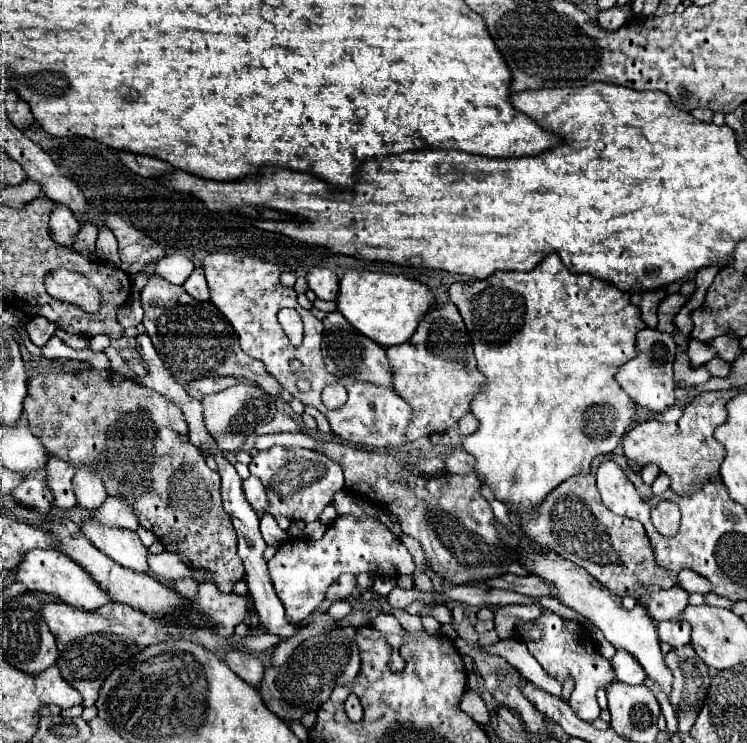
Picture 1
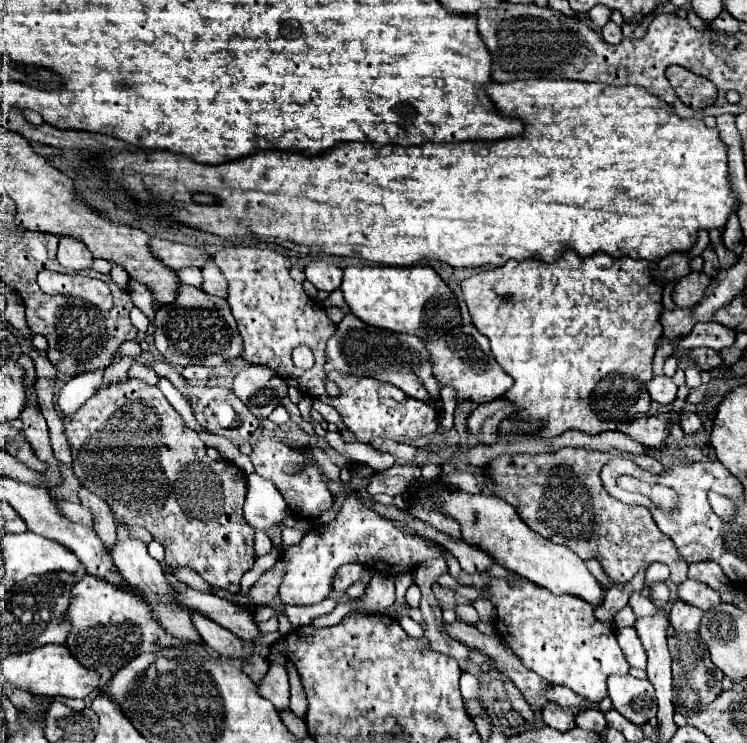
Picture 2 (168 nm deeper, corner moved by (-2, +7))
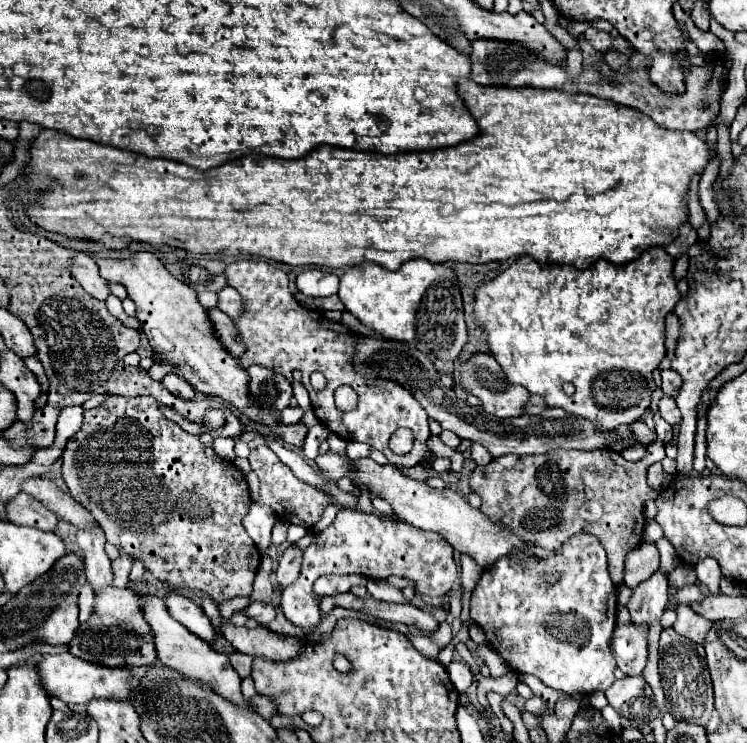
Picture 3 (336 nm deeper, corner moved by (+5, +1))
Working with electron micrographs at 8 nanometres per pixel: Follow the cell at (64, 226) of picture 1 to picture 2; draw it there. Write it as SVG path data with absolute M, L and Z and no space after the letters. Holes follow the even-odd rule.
M59 237L57 261L71 271L91 269L93 265L93 257L87 253L87 247L79 245L79 241L71 241L71 237Z

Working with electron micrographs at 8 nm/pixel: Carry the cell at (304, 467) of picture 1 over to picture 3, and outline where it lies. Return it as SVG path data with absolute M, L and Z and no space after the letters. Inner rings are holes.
M258 445L256 449L252 449L252 453L248 455L248 461L260 481L260 501L270 505L276 511L276 515L288 523L302 525L302 527L314 527L322 511L330 505L330 497L326 497L320 489L296 479L294 473L266 445Z

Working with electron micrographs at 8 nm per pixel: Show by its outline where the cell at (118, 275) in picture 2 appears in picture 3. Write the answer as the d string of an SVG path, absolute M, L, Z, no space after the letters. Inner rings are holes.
M108 295L106 307L108 307L108 311L110 311L114 317L118 317L120 321L124 321L124 319L128 317L128 315L124 313L124 309L122 309L122 301L120 301L116 295Z

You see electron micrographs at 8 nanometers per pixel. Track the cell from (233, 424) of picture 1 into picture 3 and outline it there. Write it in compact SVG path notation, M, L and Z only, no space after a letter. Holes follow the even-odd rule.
M252 365L246 369L250 383L248 383L248 397L260 409L282 411L288 407L292 399L292 385L272 369Z

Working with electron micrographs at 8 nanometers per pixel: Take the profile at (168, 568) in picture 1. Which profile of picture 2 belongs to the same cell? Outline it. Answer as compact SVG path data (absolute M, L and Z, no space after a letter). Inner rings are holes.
M177 569L177 571L173 571L173 575L179 579L179 581L183 581L183 583L187 583L191 589L199 589L199 591L211 591L211 585L205 581L205 579L201 579L193 569Z

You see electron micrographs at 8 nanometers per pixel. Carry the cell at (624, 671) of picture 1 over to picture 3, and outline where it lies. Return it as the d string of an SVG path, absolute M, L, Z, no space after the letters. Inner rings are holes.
M634 623L618 625L612 635L612 653L626 675L640 675L648 659L648 631Z

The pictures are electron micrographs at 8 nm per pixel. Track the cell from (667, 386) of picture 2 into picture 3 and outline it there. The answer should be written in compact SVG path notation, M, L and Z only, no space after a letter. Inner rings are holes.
M664 395L664 397L660 399L660 403L658 403L658 411L660 411L660 415L662 415L670 425L680 423L680 411L678 411L676 401L674 401L672 397Z

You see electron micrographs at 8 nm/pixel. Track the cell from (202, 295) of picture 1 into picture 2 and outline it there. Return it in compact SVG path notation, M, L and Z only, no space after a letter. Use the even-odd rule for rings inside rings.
M213 259L207 261L207 265L203 267L203 291L215 297L223 297L223 299L227 297L227 279L213 263Z

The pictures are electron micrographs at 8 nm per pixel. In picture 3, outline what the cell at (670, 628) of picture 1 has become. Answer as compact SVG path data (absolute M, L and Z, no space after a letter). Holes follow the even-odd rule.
M678 605L676 615L678 615L678 619L672 625L672 629L676 633L680 633L682 637L688 637L694 643L704 643L704 637L708 633L708 629L712 627L712 621L696 615L688 605Z

